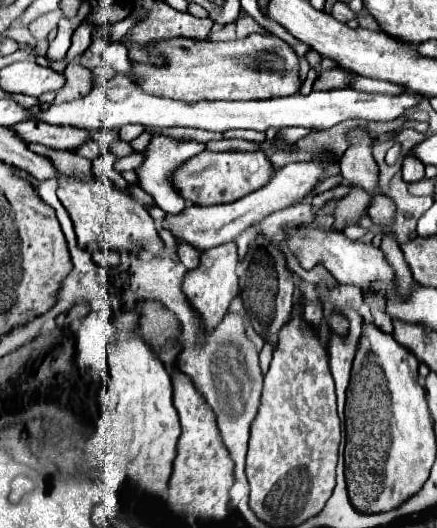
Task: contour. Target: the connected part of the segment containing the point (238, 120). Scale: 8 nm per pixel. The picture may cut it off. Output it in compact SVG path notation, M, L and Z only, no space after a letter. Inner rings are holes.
M116 74L112 80L94 88L88 96L64 104L50 104L50 108L38 114L38 120L56 124L56 126L78 126L78 128L120 128L126 124L142 124L154 128L166 126L192 126L214 132L224 132L230 128L252 128L268 130L282 126L304 126L304 128L332 128L338 122L356 118L356 120L374 120L388 122L404 114L406 108L416 106L420 94L412 96L386 96L386 94L366 94L352 88L338 88L326 92L310 92L306 96L292 94L286 98L268 98L268 100L250 100L250 102L200 102L200 104L182 104L178 100L164 100L142 92L134 82Z

